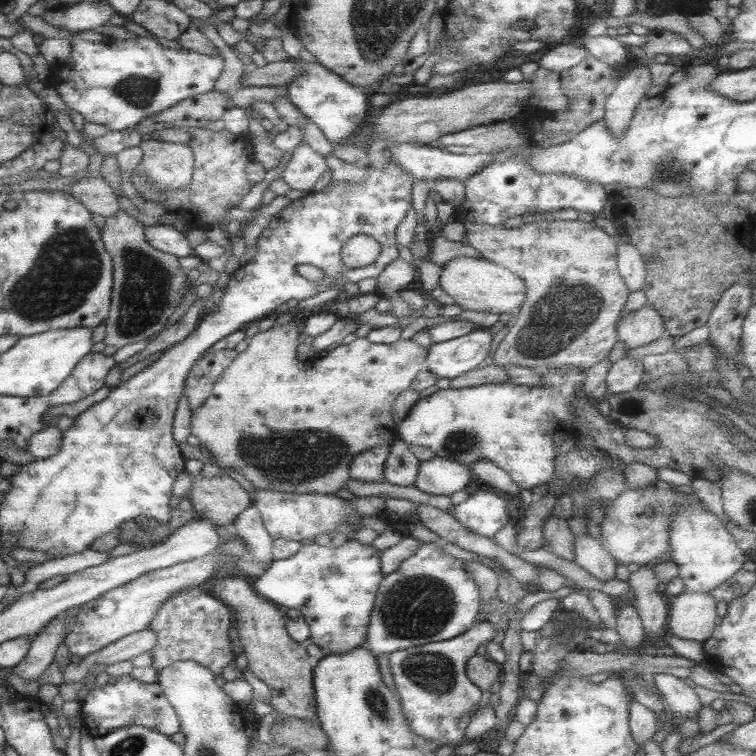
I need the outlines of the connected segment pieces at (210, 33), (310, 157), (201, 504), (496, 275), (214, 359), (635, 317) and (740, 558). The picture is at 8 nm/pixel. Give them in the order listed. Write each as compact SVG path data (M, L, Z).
M201 25L198 29L206 35L210 42L214 43L223 58L222 72L220 72L220 76L214 83L213 88L220 92L232 91L240 83L241 76L247 67L238 58L233 48L222 40L222 36L218 34L215 25Z
M300 146L291 154L281 178L291 189L308 193L312 191L322 173L328 169L326 158L310 146Z
M224 474L213 478L198 476L192 482L192 487L187 494L187 498L192 503L197 517L208 519L214 525L232 524L236 520L236 517L252 504L248 492L234 478L230 478L230 476Z
M459 256L442 265L439 286L451 296L454 304L463 310L490 312L490 314L516 313L526 300L526 285L511 270L494 264L484 258Z
M234 349L214 350L195 365L185 381L186 399L191 411L206 403L218 377L234 361L236 354Z
M650 305L631 314L621 314L617 322L618 341L624 343L626 350L651 344L660 339L665 332L663 318Z
M685 498L683 504L677 508L670 523L669 541L673 561L678 565L680 580L688 592L710 593L715 588L732 578L742 569L742 564L747 561L744 551L736 545L734 537L728 532L722 521L710 512L702 503L692 503Z

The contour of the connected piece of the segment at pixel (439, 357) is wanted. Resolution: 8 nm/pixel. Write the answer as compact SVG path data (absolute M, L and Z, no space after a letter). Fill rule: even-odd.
M477 327L464 336L432 344L427 349L424 367L438 379L454 379L484 363L493 342L491 329Z

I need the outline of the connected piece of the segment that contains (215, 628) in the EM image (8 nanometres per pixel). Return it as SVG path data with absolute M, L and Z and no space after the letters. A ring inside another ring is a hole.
M187 588L175 596L171 596L155 614L154 620L150 620L150 625L146 628L150 628L152 632L157 636L157 643L154 648L150 650L153 656L153 668L157 671L160 669L169 667L172 663L181 660L191 660L198 662L202 666L210 669L215 676L222 673L224 667L230 662L240 661L237 660L230 649L230 638L228 637L228 631L230 630L230 623L234 622L234 614L230 610L227 604L224 604L221 600L214 598L207 593L204 593L199 588Z

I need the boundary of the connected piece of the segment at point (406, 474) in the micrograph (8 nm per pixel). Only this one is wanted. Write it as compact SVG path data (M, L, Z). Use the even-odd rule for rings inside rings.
M398 440L391 449L385 462L383 470L384 481L386 483L410 487L415 484L417 472L419 469L419 461L409 445Z

